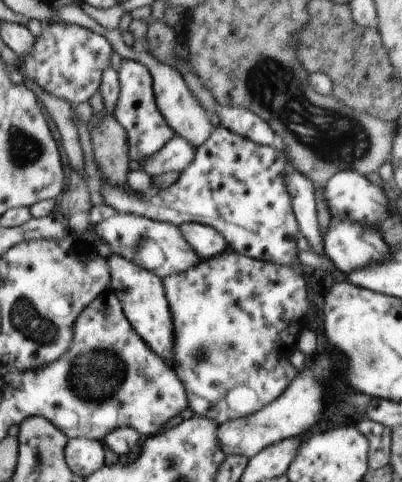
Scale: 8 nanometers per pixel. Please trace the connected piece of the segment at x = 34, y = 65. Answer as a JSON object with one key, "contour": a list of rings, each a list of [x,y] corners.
{"contour":[[[46,24],[30,54],[18,60],[19,73],[23,78],[36,82],[42,90],[52,96],[66,100],[73,107],[90,98],[100,89],[102,72],[111,66],[112,46],[110,42],[87,28],[76,24]]]}

